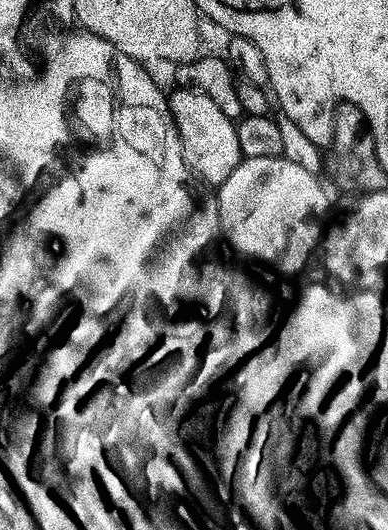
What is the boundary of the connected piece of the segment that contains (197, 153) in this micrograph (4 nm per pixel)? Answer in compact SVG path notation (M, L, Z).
M178 89L177 93L172 93L169 105L178 125L180 145L191 172L214 188L220 188L245 159L234 119L225 116L225 112L209 96L196 90Z

